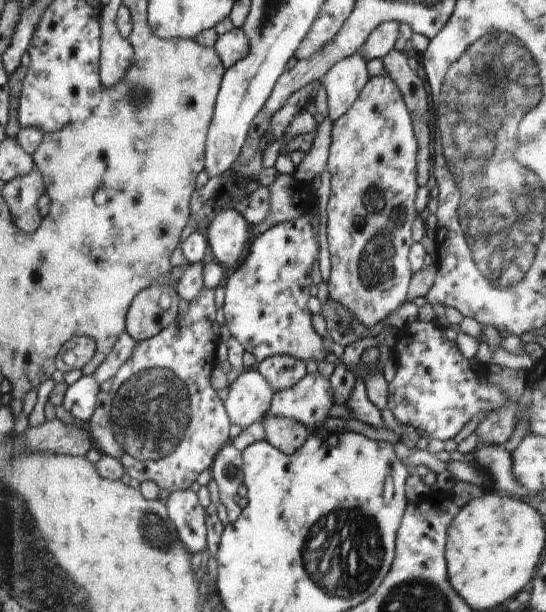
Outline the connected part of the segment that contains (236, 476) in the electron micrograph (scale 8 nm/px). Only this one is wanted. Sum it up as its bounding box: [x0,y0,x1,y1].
[210,444,243,523]

